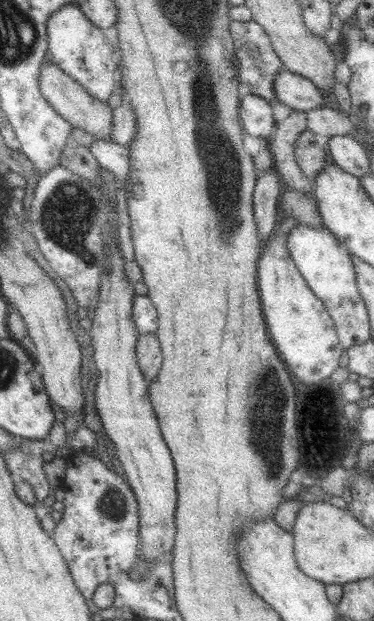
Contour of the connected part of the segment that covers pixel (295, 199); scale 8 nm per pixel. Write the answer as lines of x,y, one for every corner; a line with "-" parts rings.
284,186
283,192
279,197
279,218
292,217
297,225
307,225
314,229
323,225
317,224
316,202
312,191
308,195
300,195
296,191
290,191

